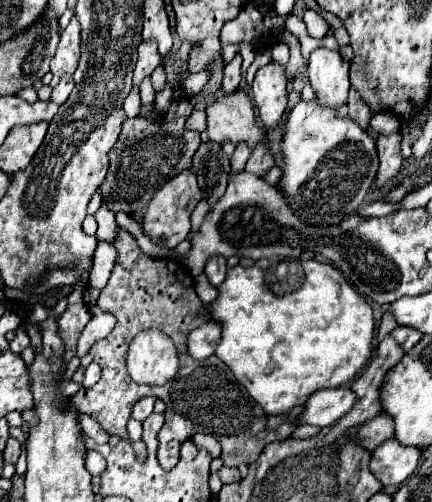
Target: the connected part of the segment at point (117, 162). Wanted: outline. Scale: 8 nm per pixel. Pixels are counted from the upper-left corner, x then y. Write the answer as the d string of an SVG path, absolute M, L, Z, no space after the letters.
M198 95L184 97L178 103L176 115L172 119L160 115L154 121L144 117L124 121L122 133L108 153L110 165L106 179L100 185L104 207L108 207L112 213L124 211L126 215L134 215L148 205L150 197L154 197L154 193L162 187L162 181L168 181L170 177L176 177L178 173L192 167L194 151L200 147L200 133L188 131L184 125L196 103Z

